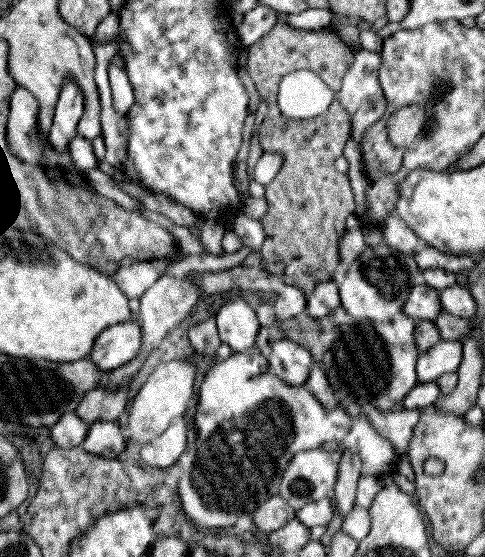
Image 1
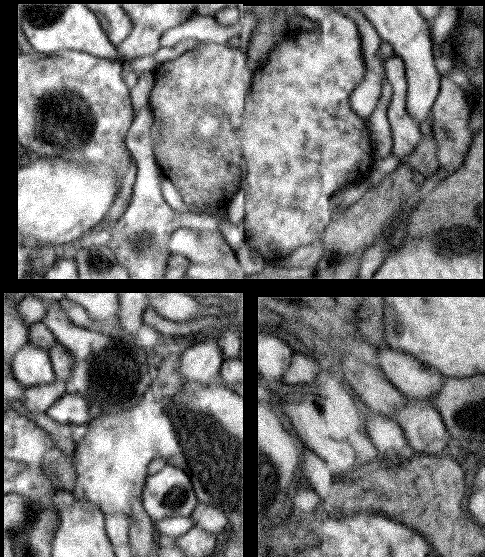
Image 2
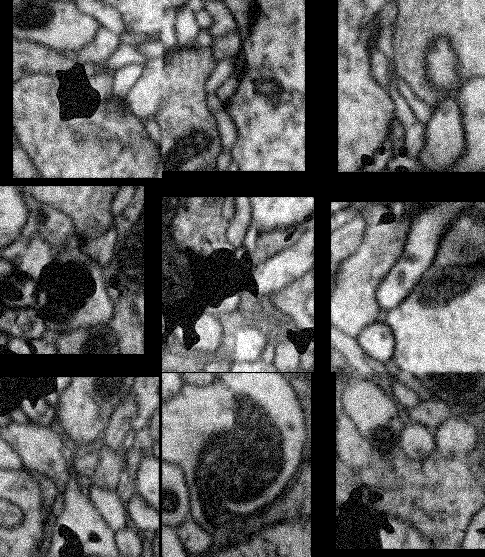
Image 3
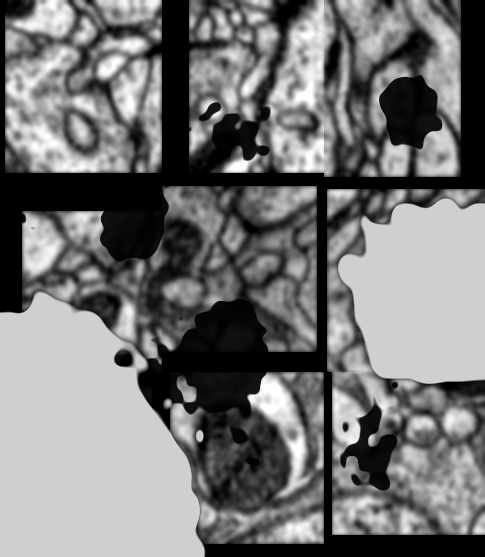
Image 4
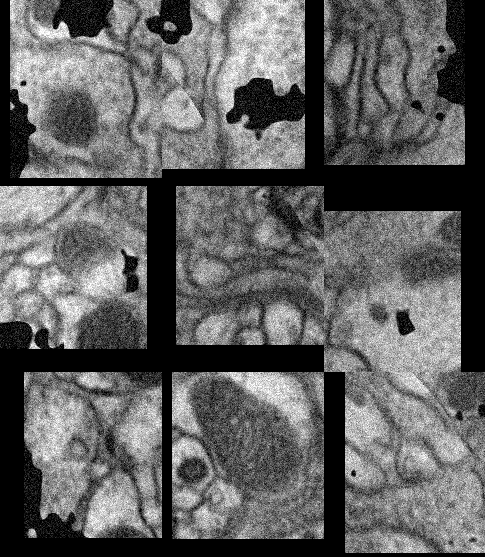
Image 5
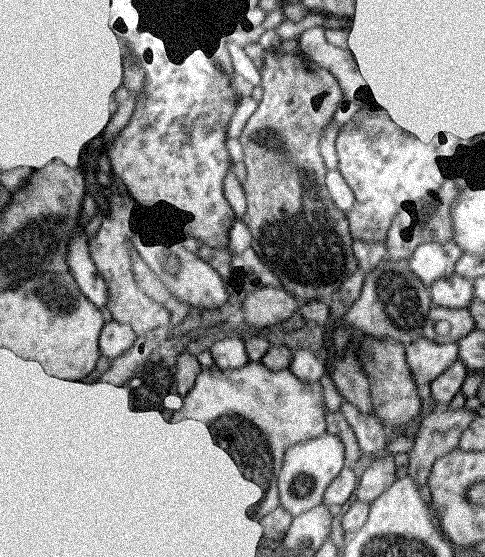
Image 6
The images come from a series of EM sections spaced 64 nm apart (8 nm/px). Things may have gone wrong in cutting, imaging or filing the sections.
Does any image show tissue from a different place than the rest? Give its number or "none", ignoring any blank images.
none

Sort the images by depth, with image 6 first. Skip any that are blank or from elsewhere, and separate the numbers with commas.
6, 3, 4, 1, 5, 2

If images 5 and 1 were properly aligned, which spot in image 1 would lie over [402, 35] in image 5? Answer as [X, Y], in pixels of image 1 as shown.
[60, 60]

